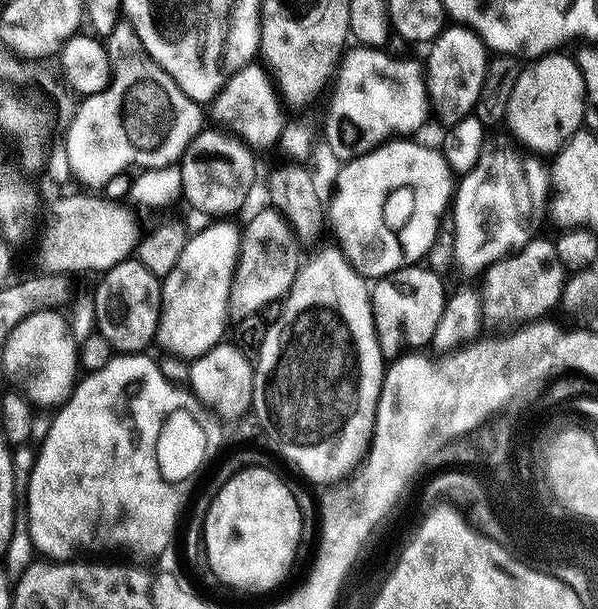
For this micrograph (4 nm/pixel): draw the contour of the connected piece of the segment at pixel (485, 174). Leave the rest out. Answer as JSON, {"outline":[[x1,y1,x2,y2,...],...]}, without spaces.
{"outline":[[488,137,480,151,479,160,469,172,464,173,454,191,451,202,451,227,453,268,465,278,480,277,486,268,510,252,520,248,531,238,529,224,533,210,546,211,550,195,550,173,536,155,517,147,510,137]]}

